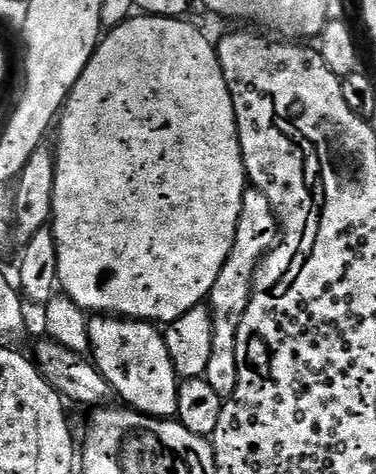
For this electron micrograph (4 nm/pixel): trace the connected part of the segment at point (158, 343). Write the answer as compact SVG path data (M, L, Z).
M96 315L88 322L88 347L91 360L98 372L112 384L113 394L121 397L123 404L129 409L136 409L151 417L172 419L178 411L178 391L180 386L176 376L176 368L170 359L170 351L166 351L164 334L151 321L138 321L115 315Z

